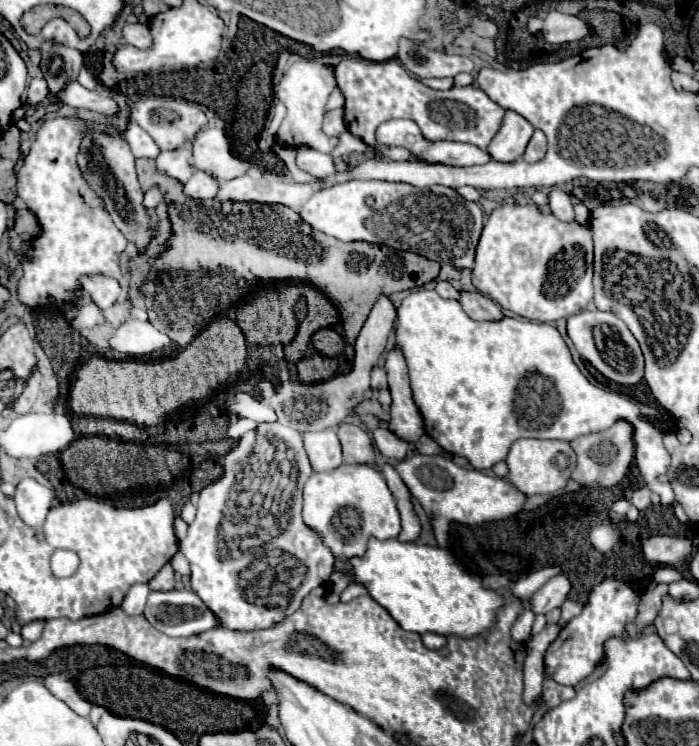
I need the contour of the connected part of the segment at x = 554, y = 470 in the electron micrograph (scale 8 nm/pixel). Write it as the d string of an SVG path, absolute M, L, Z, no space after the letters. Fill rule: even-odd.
M520 438L512 444L508 458L508 480L526 496L534 494L550 494L560 490L568 480L576 466L576 454L564 440L530 440Z

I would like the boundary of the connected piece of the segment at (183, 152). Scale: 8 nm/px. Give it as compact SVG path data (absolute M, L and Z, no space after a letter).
M182 146L176 150L162 150L156 158L156 170L160 174L168 174L170 178L186 182L194 174L194 168L190 166L190 148Z

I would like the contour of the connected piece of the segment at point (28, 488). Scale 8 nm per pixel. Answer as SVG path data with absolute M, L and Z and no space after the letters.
M26 478L16 486L14 502L18 508L18 516L36 532L38 540L44 540L40 528L46 520L52 498L54 498L52 488L46 488L32 478Z

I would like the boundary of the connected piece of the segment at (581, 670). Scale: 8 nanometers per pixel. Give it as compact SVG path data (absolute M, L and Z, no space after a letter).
M608 578L602 584L598 584L588 598L588 604L584 606L582 614L570 620L558 634L558 638L548 646L544 654L544 676L550 676L554 682L562 686L576 686L584 678L588 678L594 668L602 662L604 650L602 644L610 636L624 636L626 624L634 620L636 608L638 608L638 594L624 582L616 578Z

